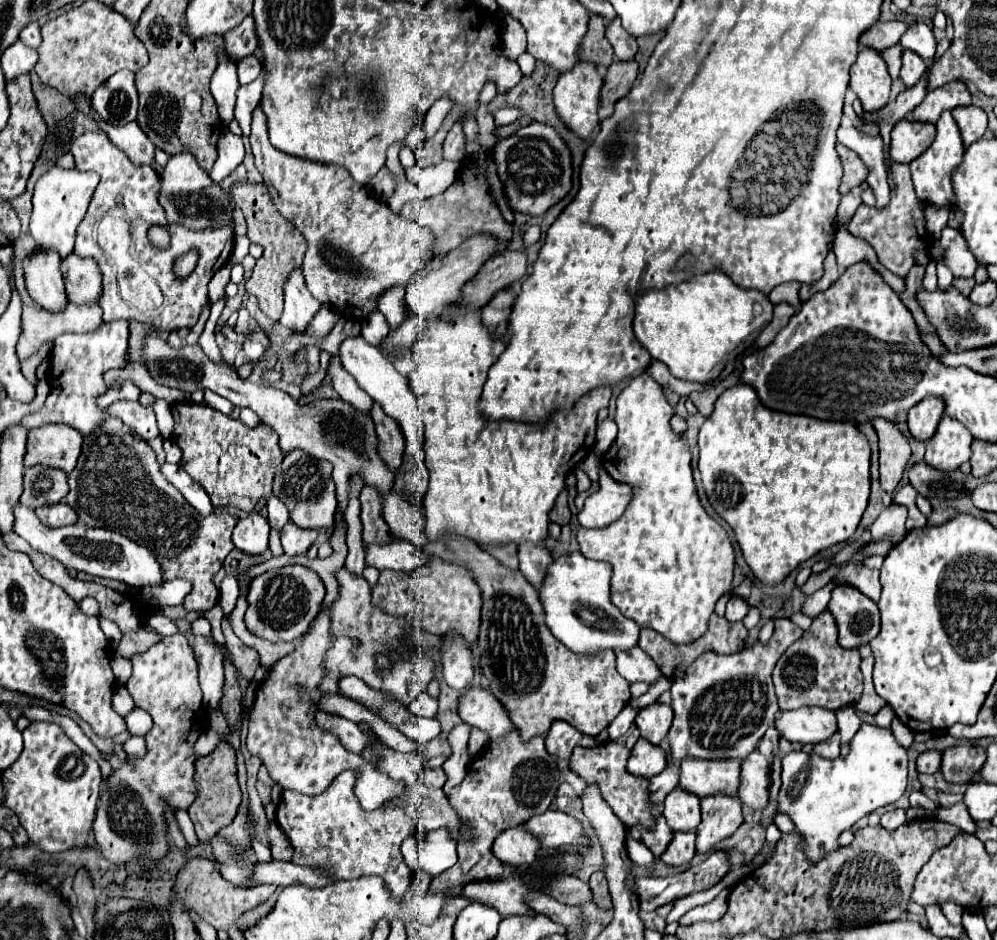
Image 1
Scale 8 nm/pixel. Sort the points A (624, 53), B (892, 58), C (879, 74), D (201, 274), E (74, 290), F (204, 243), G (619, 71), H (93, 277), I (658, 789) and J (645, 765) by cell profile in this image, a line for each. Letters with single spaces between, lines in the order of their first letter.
A
B
C
D F
E H
G
I
J

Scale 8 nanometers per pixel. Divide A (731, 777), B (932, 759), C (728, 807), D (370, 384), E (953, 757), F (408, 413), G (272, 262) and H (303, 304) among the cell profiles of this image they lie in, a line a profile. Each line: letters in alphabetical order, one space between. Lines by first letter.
A
B
C
D F
E
G
H

